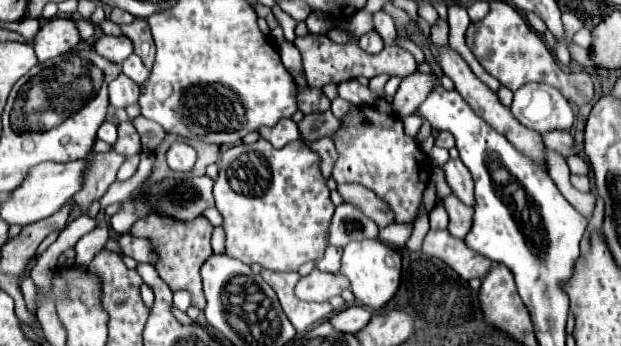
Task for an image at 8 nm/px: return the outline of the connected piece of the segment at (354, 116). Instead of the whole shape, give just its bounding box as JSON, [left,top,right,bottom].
[332,105,430,223]

